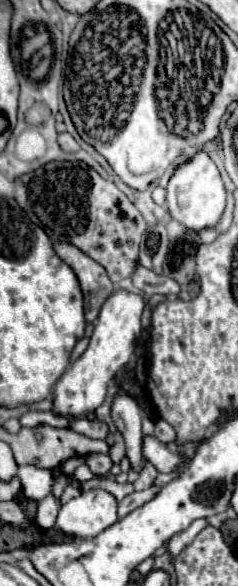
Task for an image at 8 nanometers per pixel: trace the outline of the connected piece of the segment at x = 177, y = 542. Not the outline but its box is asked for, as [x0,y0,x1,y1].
[168,518,208,558]

